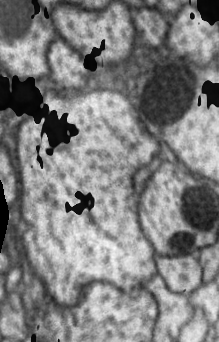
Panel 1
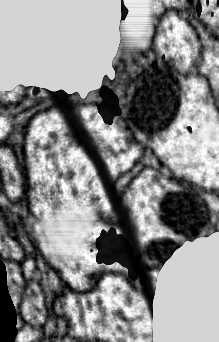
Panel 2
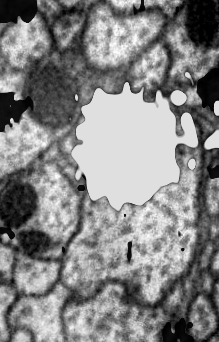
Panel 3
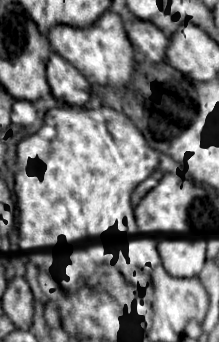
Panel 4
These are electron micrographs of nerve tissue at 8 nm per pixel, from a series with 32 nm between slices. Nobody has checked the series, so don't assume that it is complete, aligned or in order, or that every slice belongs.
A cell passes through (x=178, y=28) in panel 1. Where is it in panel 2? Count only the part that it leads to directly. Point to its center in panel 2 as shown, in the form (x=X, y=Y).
(x=174, y=41)

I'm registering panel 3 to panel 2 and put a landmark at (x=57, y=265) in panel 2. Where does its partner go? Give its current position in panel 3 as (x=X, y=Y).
(x=172, y=274)

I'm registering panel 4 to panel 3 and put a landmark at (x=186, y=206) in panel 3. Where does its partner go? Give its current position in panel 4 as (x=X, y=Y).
(x=32, y=220)

